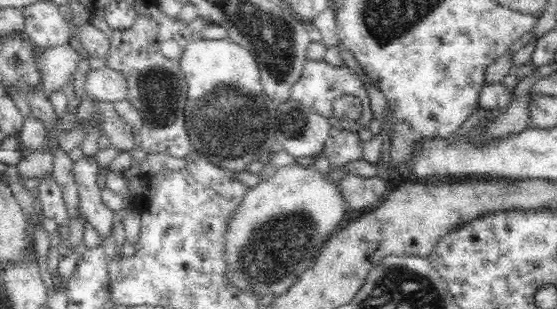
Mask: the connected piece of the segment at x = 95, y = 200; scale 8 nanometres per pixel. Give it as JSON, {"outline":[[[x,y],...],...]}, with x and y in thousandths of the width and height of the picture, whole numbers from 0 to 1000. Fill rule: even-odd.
{"outline":[[[149,502],[131,521],[131,570],[138,599],[144,647],[144,683],[156,718],[171,735],[180,773],[192,767],[208,712],[208,693],[199,686],[181,647],[176,602],[180,553],[174,502]]]}

